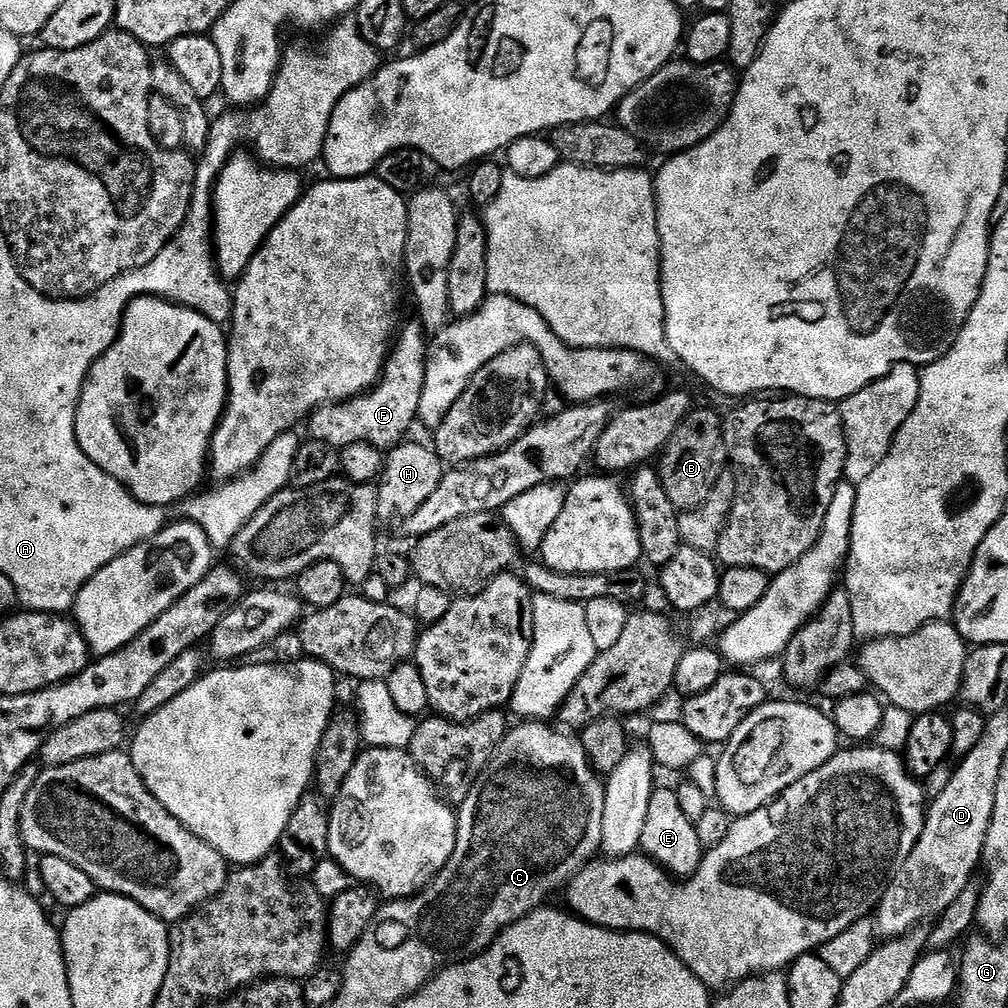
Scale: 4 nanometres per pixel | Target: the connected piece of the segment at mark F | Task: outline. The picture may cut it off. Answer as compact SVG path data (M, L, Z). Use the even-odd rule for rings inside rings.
M419 323L403 325L394 347L389 351L388 358L384 362L384 370L380 374L379 380L366 392L353 396L350 400L341 400L339 404L327 404L324 408L317 408L310 417L312 424L313 441L327 446L332 450L339 450L350 446L354 442L366 442L375 448L387 450L403 441L404 436L415 425L418 420L418 402L422 402L422 386L424 385L424 375L426 374L426 362L428 361L428 350L430 347L429 337L425 329Z

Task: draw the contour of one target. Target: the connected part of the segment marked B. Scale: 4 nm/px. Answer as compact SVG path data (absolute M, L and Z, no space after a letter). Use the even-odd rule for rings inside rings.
M693 407L658 457L661 484L678 513L694 510L710 498L710 490L714 490L720 477L725 475L729 460L721 413L716 413L712 408Z

